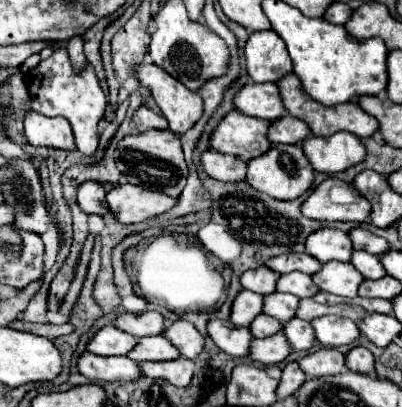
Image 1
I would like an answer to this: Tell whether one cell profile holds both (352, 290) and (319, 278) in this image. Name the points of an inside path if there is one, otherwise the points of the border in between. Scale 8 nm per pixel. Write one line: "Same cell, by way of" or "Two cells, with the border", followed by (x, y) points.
Same cell, by way of (336, 281)

